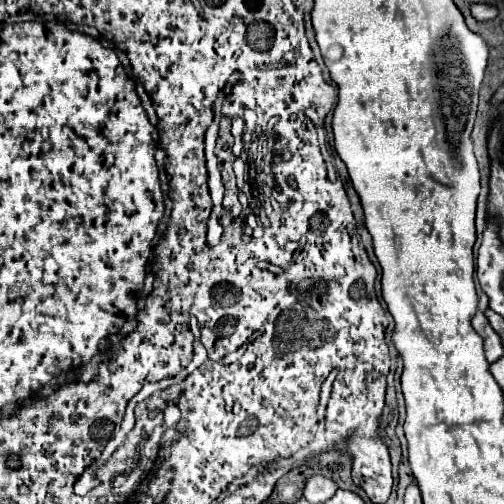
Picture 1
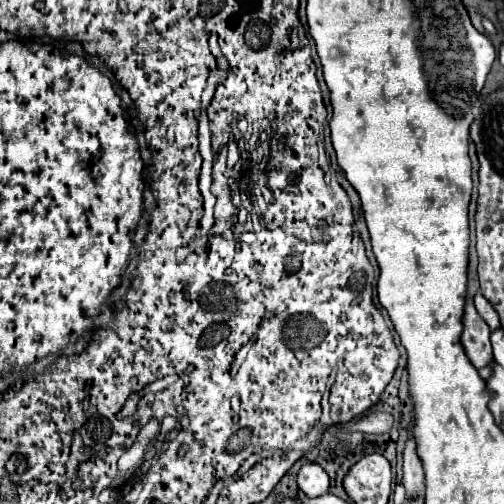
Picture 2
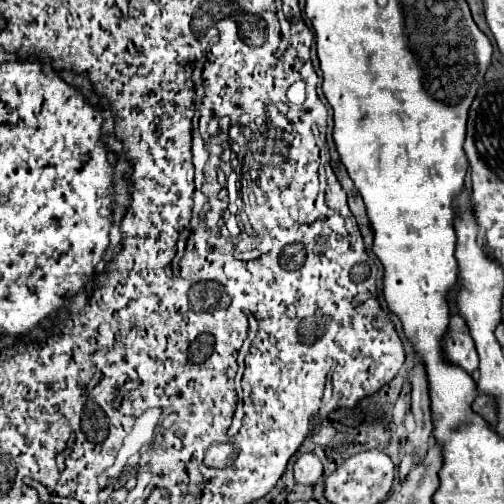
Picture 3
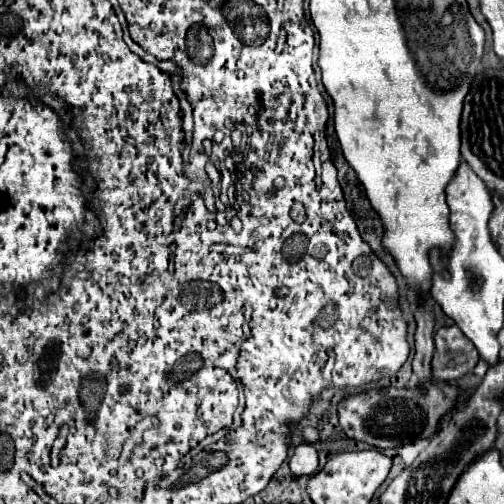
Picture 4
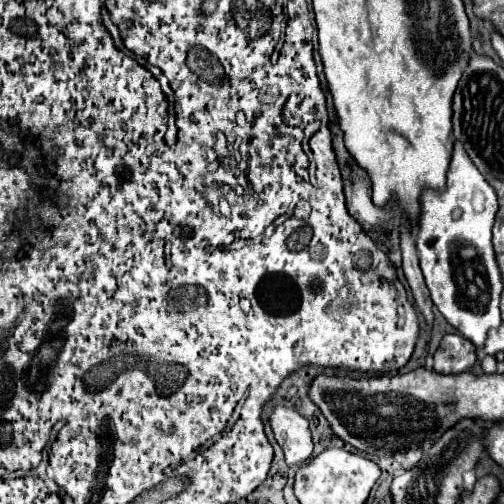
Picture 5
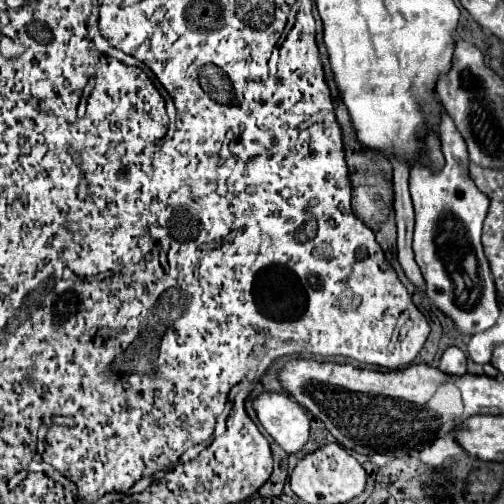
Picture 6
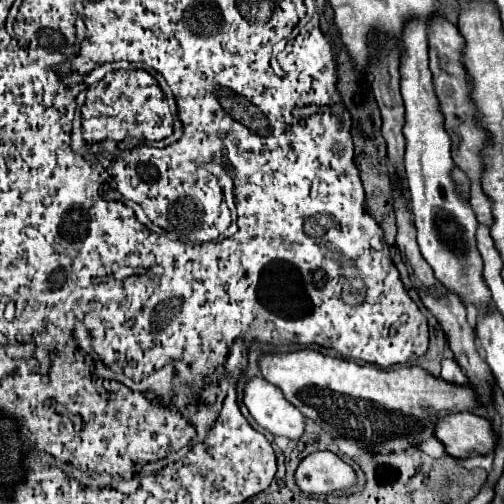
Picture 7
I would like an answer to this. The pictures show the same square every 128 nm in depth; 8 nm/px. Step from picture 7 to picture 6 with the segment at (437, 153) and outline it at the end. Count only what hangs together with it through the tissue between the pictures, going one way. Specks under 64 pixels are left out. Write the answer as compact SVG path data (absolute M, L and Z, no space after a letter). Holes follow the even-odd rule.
M444 110L438 132L446 166L440 172L432 172L426 166L410 170L410 194L416 210L414 254L432 304L454 320L460 334L474 336L496 324L500 316L494 278L482 248L482 226L490 200L472 184L466 144Z

